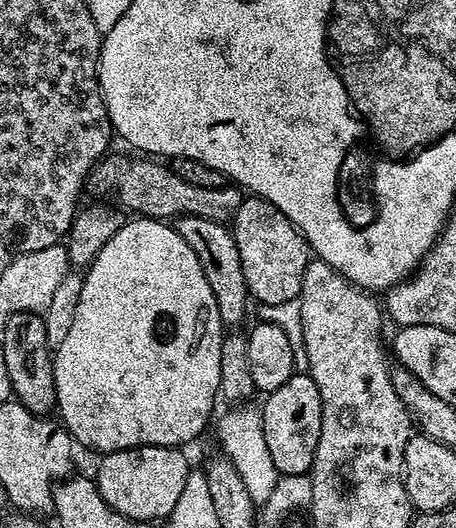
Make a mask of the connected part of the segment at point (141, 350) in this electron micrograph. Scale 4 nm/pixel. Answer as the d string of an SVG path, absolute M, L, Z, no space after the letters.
M136 217L134 220L124 221L123 227L101 248L94 262L86 267L84 287L77 305L73 324L66 333L58 349L54 351L55 360L55 405L60 414L62 425L76 443L88 446L98 452L112 450L132 450L134 446L174 446L182 447L182 442L191 442L207 426L207 421L216 413L215 398L220 397L221 384L221 344L225 337L225 327L217 300L213 300L213 288L209 288L209 280L205 280L205 272L189 244L181 240L181 236L174 228L163 220Z

